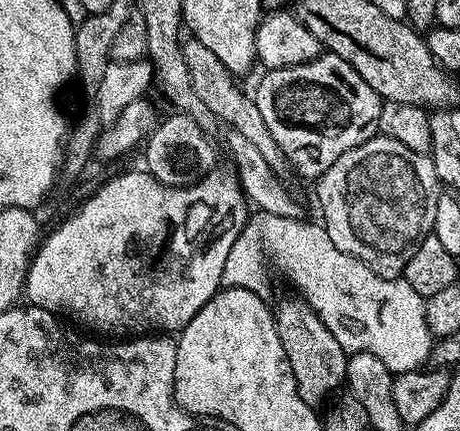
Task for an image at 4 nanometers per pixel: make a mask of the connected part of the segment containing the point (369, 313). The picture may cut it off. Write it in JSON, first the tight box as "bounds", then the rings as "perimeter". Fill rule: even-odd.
{"bounds":[222,211,434,373],"perimeter":[[[257,211],[239,233],[227,265],[223,265],[222,284],[264,292],[269,275],[261,264],[261,247],[269,259],[293,282],[298,296],[331,329],[335,341],[346,353],[370,351],[394,373],[415,371],[429,363],[434,336],[429,334],[425,320],[426,296],[415,293],[403,277],[379,277],[363,261],[335,249],[335,241],[327,237],[320,222],[304,223],[304,218],[275,217],[275,213]]]}

